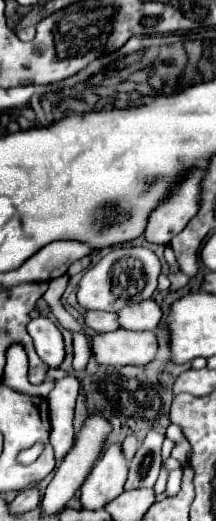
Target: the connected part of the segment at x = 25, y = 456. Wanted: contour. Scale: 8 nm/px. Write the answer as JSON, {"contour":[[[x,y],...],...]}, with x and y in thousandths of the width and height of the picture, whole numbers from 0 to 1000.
{"contour":[[[181,850],[181,854],[157,854],[153,858],[97,866],[83,875],[79,883],[102,891],[144,891],[199,866],[199,850]]]}

